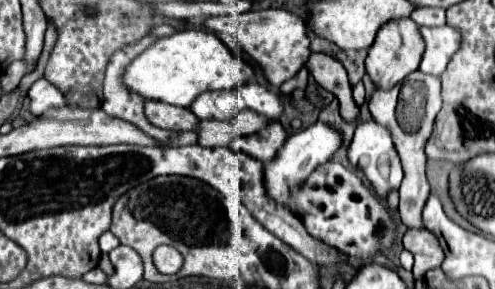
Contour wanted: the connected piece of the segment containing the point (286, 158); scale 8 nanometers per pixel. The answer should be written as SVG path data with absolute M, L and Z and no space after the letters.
M322 121L314 123L304 131L290 135L282 145L282 151L278 151L278 157L264 163L266 195L270 195L270 199L274 199L278 205L294 211L294 207L290 207L290 191L302 187L302 183L306 183L306 179L316 171L316 167L326 163L340 145L342 145L342 135L330 125L324 125Z

